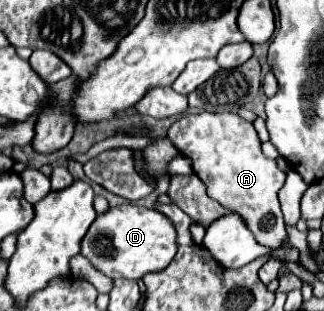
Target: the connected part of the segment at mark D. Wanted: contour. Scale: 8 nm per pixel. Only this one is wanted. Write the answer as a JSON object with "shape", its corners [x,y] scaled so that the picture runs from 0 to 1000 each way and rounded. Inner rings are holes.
{"shape":[[[377,656],[358,669],[340,669],[327,688],[302,688],[278,740],[265,746],[253,772],[253,823],[278,836],[278,849],[309,868],[315,881],[340,894],[395,894],[395,900],[432,900],[457,875],[494,875],[506,868],[531,830],[543,823],[543,740],[519,695],[506,695],[488,675],[420,662],[420,656]]]}

